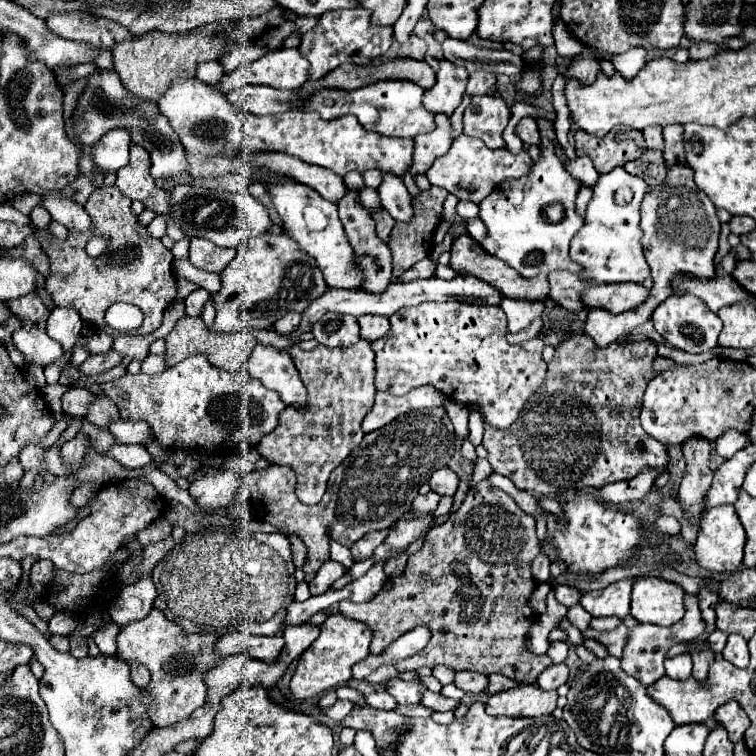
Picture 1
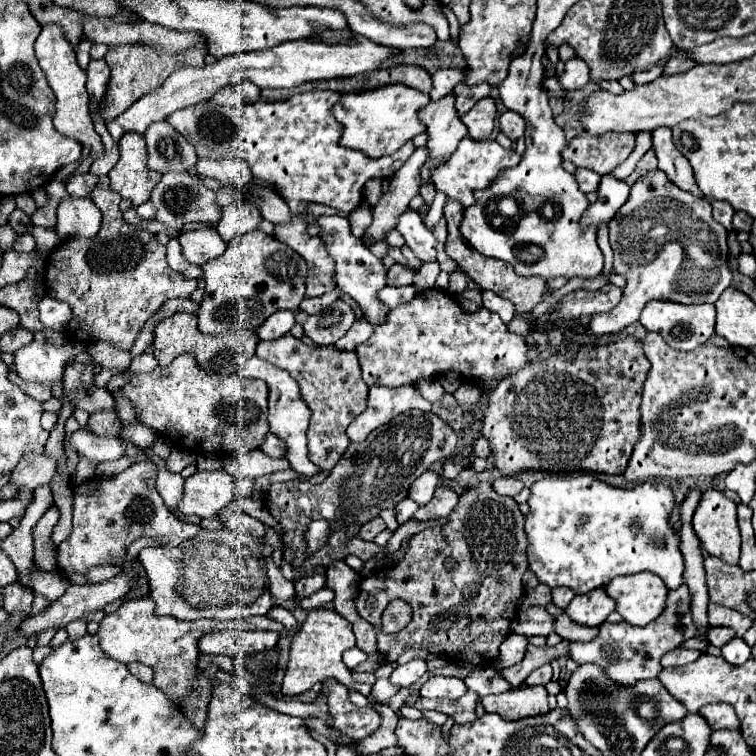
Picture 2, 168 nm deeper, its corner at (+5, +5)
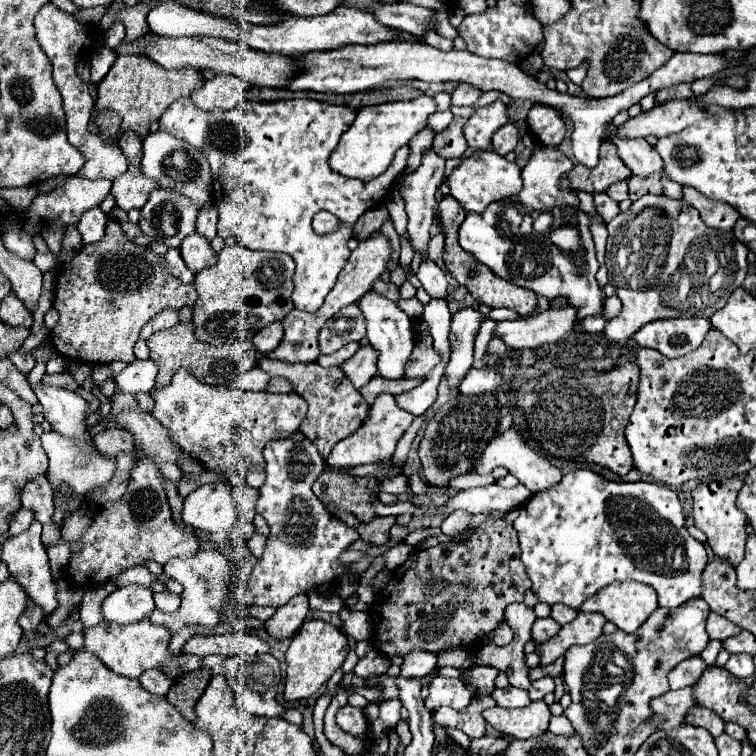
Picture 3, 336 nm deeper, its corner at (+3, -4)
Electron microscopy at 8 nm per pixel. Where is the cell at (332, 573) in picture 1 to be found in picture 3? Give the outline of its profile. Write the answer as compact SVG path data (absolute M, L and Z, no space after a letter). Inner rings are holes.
M295 596L283 608L275 610L275 614L265 622L265 630L277 640L287 640L305 622L307 612L309 612L309 598Z

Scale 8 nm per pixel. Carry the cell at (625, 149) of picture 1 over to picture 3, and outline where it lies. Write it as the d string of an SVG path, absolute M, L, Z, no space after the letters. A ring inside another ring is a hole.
M605 142L601 146L599 156L601 158L595 168L585 168L583 164L577 164L567 176L569 180L567 188L571 188L573 192L589 192L589 194L607 192L611 184L617 184L631 176L631 170L617 156L617 148L611 142Z

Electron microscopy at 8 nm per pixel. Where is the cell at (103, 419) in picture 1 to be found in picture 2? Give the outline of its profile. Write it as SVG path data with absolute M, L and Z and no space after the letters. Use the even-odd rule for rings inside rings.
M97 411L97 413L89 415L89 429L95 435L111 437L111 435L117 435L119 427L121 427L121 421L115 411Z

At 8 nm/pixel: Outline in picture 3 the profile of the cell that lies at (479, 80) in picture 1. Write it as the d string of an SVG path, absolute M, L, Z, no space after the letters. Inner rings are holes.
M451 106L453 120L451 120L449 128L445 128L443 132L439 132L433 138L433 152L439 152L439 156L443 156L445 160L465 156L469 146L463 136L463 122L473 114L473 110L475 108L471 108L471 106Z

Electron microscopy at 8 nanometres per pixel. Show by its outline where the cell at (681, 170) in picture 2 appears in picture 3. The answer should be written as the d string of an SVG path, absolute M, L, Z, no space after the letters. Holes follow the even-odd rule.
M683 188L685 202L699 210L703 222L711 228L719 230L733 230L735 222L739 220L739 212L731 208L729 204L719 204L715 200L707 200L701 192L695 192L695 188Z

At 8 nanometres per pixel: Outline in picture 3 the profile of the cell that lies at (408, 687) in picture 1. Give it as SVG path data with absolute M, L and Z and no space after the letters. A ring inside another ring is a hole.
M415 650L415 652L409 652L407 656L403 656L401 676L405 676L405 678L423 678L435 666L437 666L437 654Z

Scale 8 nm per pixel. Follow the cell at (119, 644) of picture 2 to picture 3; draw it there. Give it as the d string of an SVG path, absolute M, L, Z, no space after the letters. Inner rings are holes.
M143 618L141 622L127 624L127 626L119 626L115 622L101 622L97 626L85 628L83 636L85 636L83 650L89 650L95 656L99 656L99 660L119 676L139 678L149 668L165 668L163 672L169 678L181 676L181 670L175 664L175 656L167 650L171 632L163 626L153 626L149 618Z

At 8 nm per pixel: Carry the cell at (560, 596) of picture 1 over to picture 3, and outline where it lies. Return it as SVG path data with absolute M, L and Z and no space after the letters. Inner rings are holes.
M555 604L555 606L551 608L551 618L553 618L557 624L561 624L561 626L573 622L575 616L577 616L577 610L567 608L567 606L563 606L563 604Z

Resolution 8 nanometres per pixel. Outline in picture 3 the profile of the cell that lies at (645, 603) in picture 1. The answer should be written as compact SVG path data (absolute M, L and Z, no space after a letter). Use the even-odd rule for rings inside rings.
M625 580L601 588L581 604L579 612L599 612L619 630L635 634L657 606L657 594L653 588Z

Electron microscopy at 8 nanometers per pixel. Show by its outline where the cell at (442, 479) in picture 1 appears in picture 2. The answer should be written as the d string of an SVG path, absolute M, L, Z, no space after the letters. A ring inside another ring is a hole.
M439 483L435 487L433 499L427 505L419 507L419 511L415 513L415 519L419 519L419 521L429 521L429 519L435 519L435 517L443 519L451 513L451 509L457 505L457 501L459 501L459 495L453 489Z

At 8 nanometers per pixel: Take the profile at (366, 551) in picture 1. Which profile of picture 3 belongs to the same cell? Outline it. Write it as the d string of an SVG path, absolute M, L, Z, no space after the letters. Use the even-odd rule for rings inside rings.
M387 516L387 518L373 518L369 522L363 522L359 524L357 532L361 536L361 540L369 542L369 544L375 544L375 546L381 546L389 540L389 528L393 526L395 518Z

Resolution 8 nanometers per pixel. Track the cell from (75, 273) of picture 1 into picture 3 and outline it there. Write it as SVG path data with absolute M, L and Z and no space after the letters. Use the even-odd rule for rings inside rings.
M109 218L103 240L95 244L85 244L57 274L53 306L57 308L61 318L51 330L51 342L57 352L81 362L91 364L109 364L113 360L133 362L135 360L133 346L139 338L139 330L143 328L143 324L147 324L153 316L157 316L165 308L181 310L183 306L193 306L195 300L197 300L195 286L185 286L183 282L179 282L169 272L161 256L155 256L149 248L141 248L127 240L119 222L115 218Z

